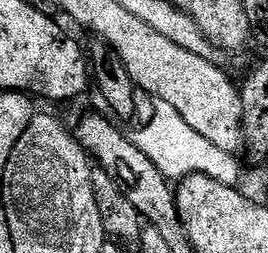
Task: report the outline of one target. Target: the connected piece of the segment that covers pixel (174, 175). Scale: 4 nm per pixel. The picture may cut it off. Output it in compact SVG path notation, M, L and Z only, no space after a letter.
M156 101L145 123L147 126L139 134L134 134L135 146L145 155L149 155L149 159L153 159L153 163L164 177L178 183L184 177L201 175L232 187L240 184L238 182L240 158L229 151L221 151L221 147L209 143L209 139L197 135L197 131L193 131L193 127L189 127L189 123L185 123L185 119L177 115L177 110L170 103Z

